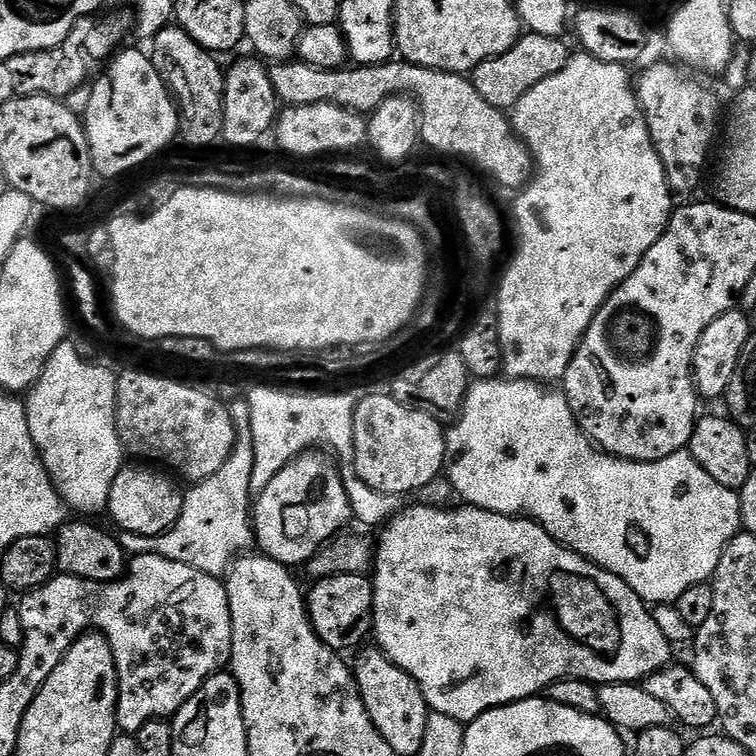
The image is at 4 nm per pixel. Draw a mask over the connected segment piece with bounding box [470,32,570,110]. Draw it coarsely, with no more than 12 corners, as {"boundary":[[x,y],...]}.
{"boundary":[[521,35],[470,73],[490,106],[515,108],[558,74],[570,51],[558,36]]}

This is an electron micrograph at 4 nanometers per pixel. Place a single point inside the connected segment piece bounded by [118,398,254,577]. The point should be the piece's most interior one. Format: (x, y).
(215, 525)

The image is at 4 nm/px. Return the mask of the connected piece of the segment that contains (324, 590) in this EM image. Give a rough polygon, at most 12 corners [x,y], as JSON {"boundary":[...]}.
{"boundary":[[364,574],[323,576],[307,589],[316,636],[335,652],[372,632]]}

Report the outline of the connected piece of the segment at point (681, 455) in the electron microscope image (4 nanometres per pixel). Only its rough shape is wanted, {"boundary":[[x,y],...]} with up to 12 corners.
{"boundary":[[476,380],[421,503],[535,520],[648,606],[709,583],[739,495],[599,451],[563,391]]}

